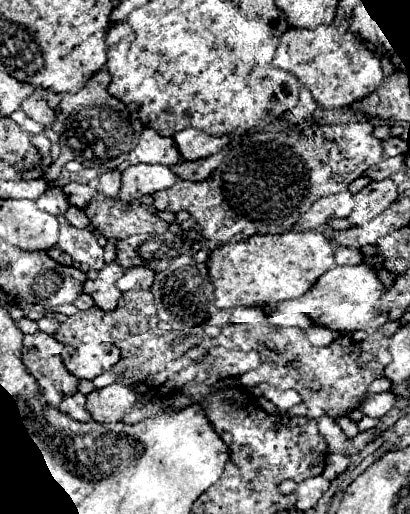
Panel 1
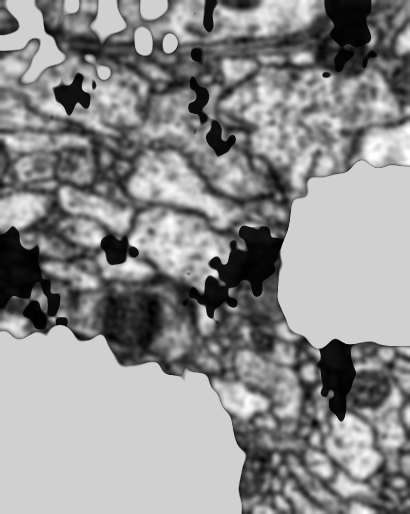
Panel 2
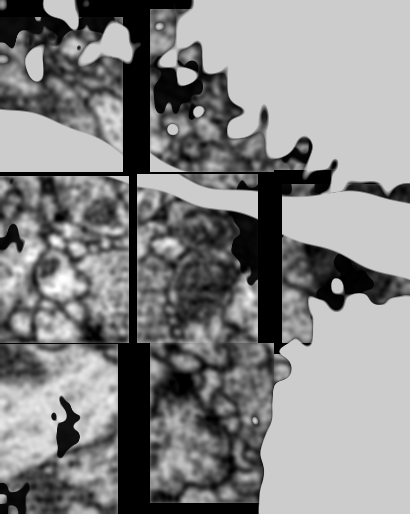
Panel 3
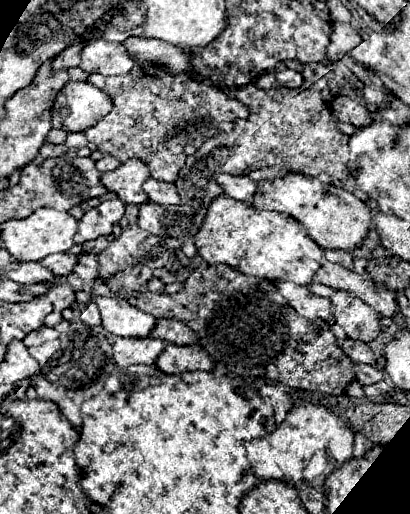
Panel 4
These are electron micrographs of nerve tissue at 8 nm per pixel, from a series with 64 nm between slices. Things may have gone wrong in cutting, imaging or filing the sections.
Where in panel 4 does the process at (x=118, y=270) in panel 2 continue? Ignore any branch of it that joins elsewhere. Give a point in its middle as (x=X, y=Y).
(x=307, y=306)

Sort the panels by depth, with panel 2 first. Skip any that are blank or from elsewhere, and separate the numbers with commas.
2, 4, 1, 3

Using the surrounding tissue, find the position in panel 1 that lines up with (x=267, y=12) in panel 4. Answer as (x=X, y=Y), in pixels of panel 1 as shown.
(x=264, y=462)

